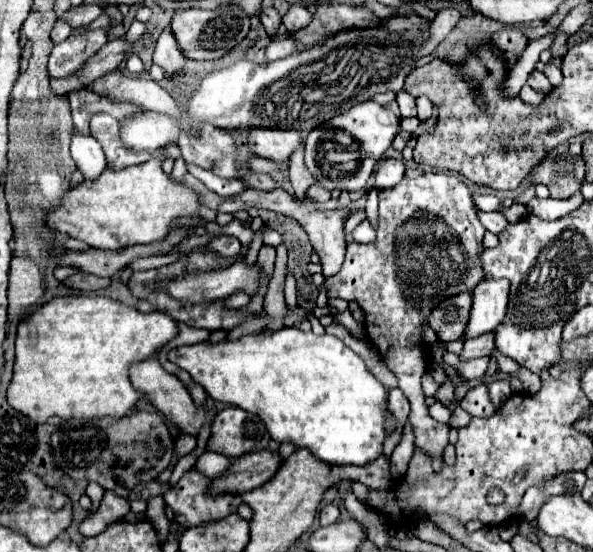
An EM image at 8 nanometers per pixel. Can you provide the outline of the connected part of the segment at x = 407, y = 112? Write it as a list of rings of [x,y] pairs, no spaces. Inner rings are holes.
[[[402,90],[402,92],[396,94],[396,102],[398,102],[400,112],[402,112],[404,118],[406,118],[406,116],[416,116],[416,102],[414,102],[414,96],[410,96],[406,90]]]

